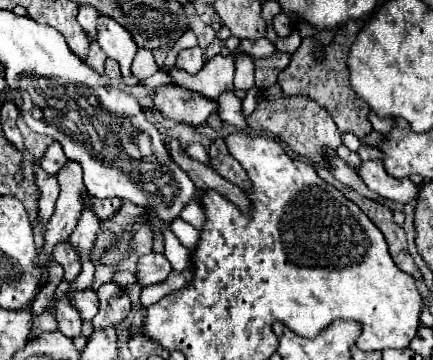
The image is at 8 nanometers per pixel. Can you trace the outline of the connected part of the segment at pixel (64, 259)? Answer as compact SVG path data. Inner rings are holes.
M64 240L64 242L60 242L60 244L56 244L54 248L52 248L52 256L54 256L54 260L56 262L60 262L62 264L62 268L64 268L64 280L66 282L74 282L74 278L80 274L80 270L82 270L82 264L80 264L80 254L78 254L78 250L70 244L70 240Z

